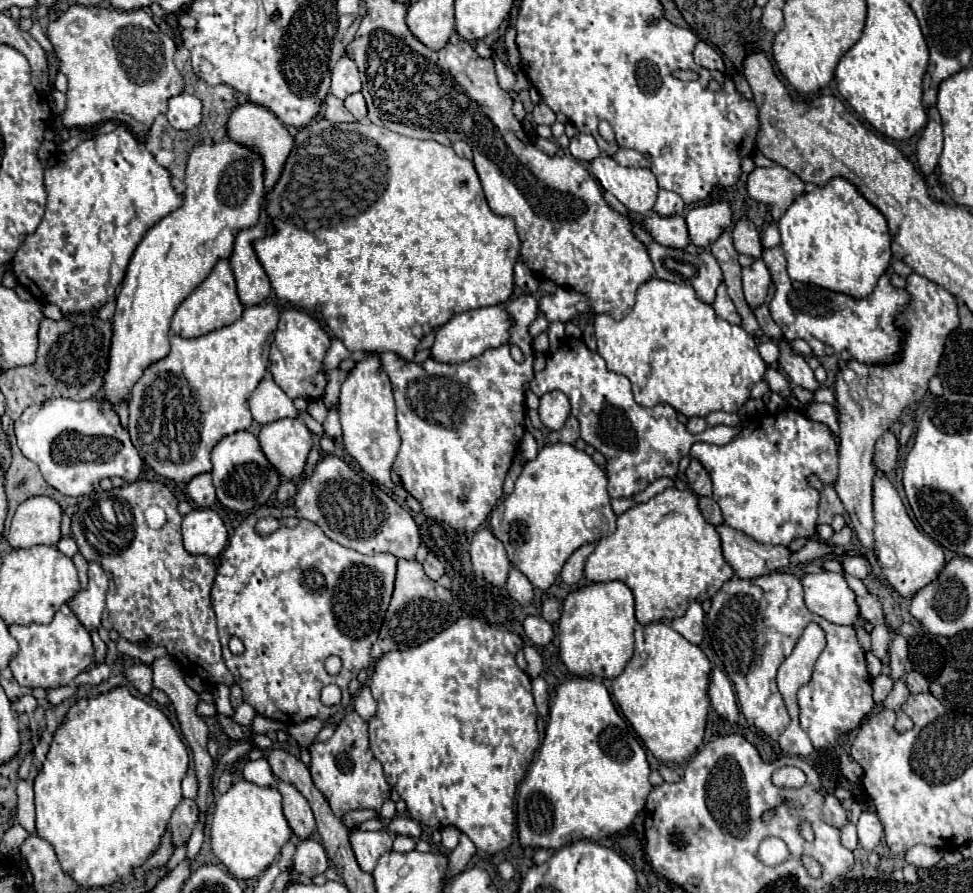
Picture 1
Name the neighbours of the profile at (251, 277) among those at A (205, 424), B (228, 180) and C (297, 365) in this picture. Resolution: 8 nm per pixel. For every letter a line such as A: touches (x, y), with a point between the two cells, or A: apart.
A: touches (254, 305)
B: touches (244, 229)
C: apart

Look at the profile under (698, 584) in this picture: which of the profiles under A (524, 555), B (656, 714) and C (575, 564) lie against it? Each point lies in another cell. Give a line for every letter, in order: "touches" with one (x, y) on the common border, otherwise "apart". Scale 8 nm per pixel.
A: touches (612, 533)
B: touches (653, 621)
C: touches (587, 557)

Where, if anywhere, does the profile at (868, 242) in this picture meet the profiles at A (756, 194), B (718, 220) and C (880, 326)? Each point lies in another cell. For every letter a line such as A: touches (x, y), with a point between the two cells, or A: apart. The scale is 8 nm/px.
A: touches (790, 205)
B: apart
C: touches (825, 287)

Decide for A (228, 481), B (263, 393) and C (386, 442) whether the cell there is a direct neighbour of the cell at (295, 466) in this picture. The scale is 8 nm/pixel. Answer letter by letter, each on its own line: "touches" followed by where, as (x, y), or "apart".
A: touches (267, 457)
B: touches (280, 419)
C: apart

